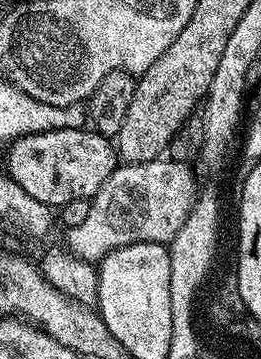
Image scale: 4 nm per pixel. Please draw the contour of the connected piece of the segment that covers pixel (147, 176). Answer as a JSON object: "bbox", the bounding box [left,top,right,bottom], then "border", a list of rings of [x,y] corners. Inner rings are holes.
{"bbox":[64,158,199,262],"border":[[[168,158],[145,160],[141,164],[122,163],[89,200],[87,219],[64,233],[66,240],[64,243],[69,251],[84,260],[99,262],[111,250],[119,250],[123,246],[131,246],[139,242],[168,245],[175,238],[175,234],[178,234],[179,228],[187,221],[188,212],[192,210],[193,202],[199,193],[199,185],[197,186],[197,180],[193,177],[191,169],[189,164],[175,162]]]}

